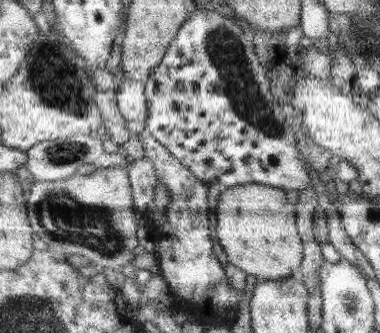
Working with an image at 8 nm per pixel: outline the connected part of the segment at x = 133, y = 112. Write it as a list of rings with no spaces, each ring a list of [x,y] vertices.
[[[125,78],[121,89],[116,93],[121,115],[125,116],[125,125],[131,135],[137,135],[146,129],[149,103],[146,95],[146,82]]]

